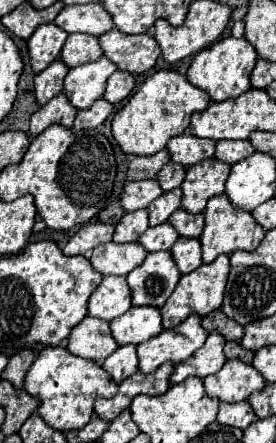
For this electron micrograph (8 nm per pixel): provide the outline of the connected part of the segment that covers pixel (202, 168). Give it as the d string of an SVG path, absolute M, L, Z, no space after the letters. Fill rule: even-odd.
M213 157L189 167L187 177L181 185L181 209L185 209L187 213L201 213L211 197L225 193L225 181L229 171L231 165Z

